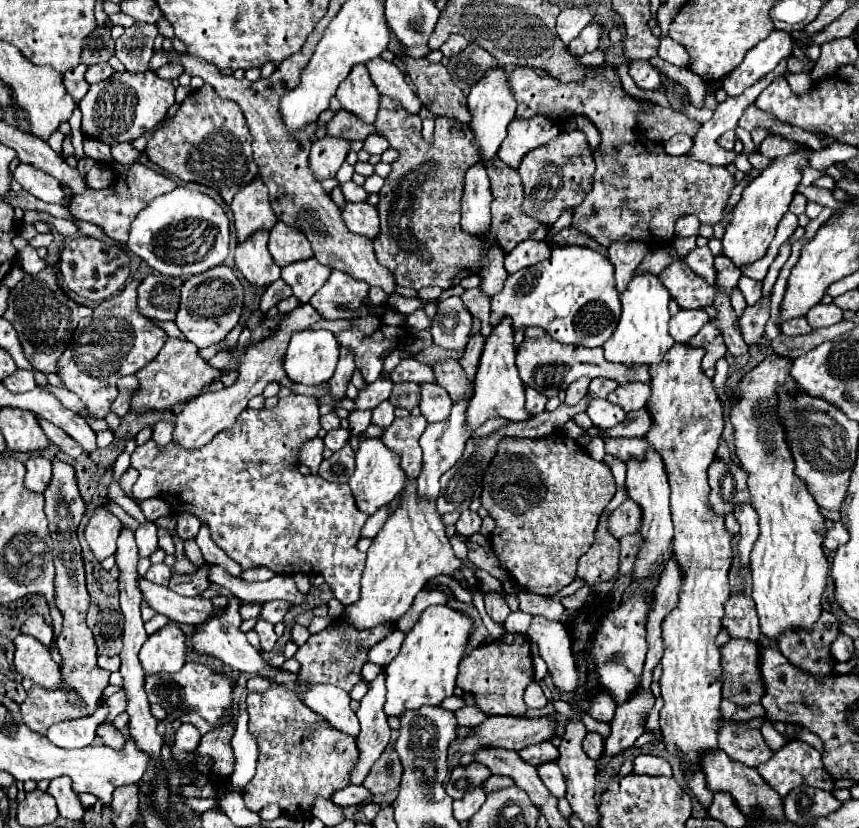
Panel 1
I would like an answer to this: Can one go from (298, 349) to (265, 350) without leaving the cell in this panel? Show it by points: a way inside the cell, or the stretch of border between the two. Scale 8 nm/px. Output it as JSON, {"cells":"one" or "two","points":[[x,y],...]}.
{"cells":"two","points":[[294,383],[285,374],[283,368],[284,357],[292,335],[311,328]]}

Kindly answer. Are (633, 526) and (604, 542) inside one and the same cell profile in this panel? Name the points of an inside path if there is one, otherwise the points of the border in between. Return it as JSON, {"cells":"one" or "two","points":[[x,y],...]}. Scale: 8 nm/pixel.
{"cells":"two","points":[[619,539],[609,532],[607,520],[611,512],[625,502],[628,497]]}

